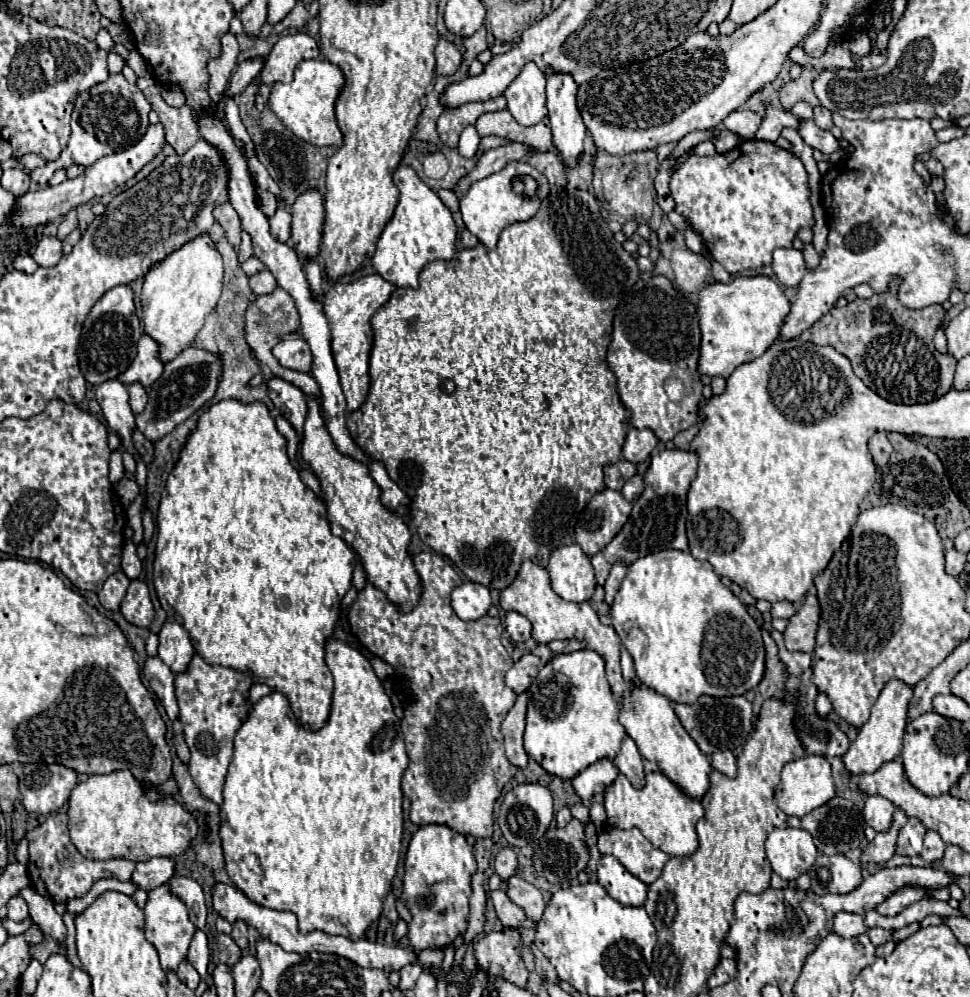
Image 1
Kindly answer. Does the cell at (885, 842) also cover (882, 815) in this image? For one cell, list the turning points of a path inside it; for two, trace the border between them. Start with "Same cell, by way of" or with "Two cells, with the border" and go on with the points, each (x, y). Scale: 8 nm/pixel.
Two cells, with the border (877, 832), (886, 832), (890, 830), (890, 827), (893, 823), (893, 816), (895, 815), (897, 808)

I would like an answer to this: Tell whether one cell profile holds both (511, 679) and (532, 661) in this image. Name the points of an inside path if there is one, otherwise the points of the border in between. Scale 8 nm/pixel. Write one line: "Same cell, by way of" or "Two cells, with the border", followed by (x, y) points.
Same cell, by way of (519, 670)

